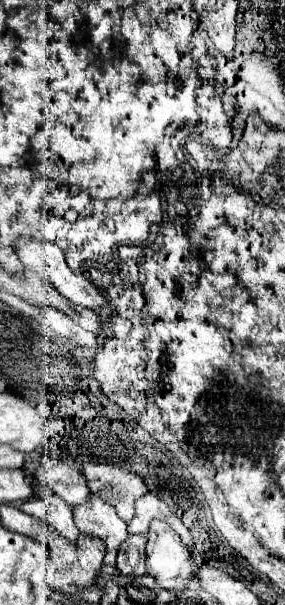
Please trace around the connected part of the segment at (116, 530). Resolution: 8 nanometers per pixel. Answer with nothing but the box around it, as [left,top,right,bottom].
[73,498,127,566]

